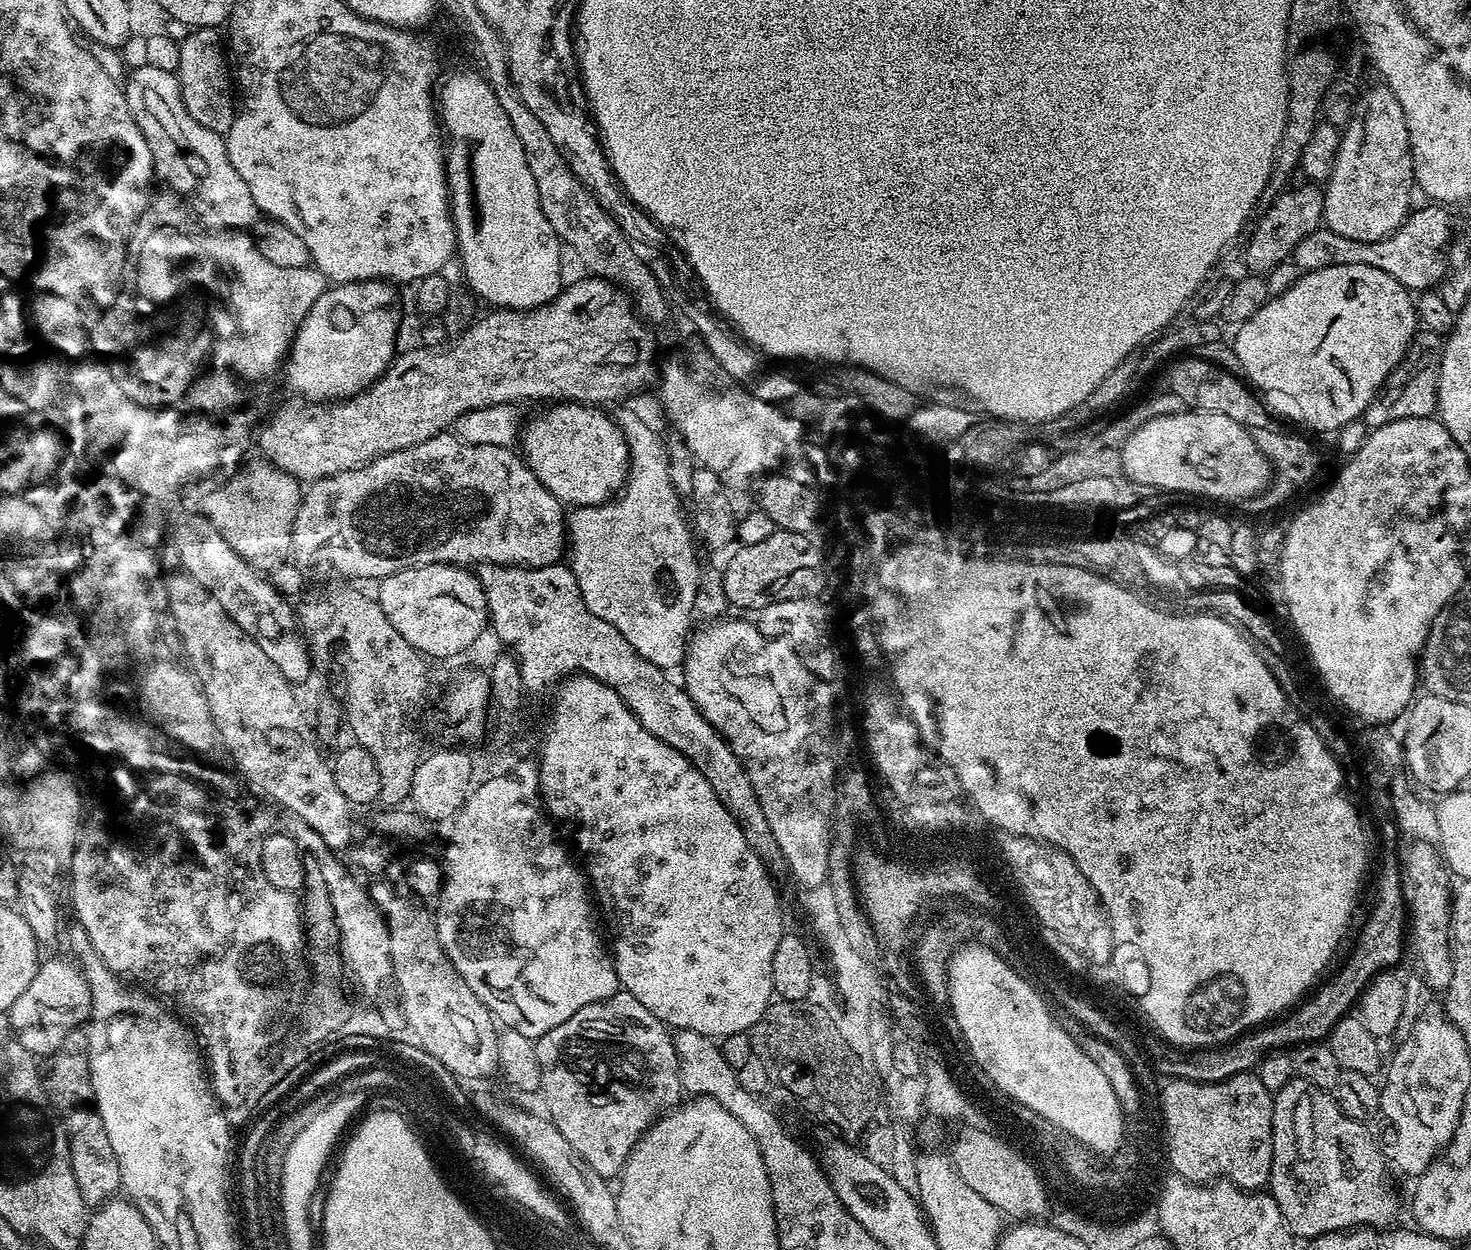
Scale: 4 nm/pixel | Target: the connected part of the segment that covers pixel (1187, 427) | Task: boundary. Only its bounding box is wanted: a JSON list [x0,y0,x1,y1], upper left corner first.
[1119,410,1272,500]

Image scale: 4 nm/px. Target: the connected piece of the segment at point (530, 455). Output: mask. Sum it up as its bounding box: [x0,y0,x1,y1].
[522,402,629,508]

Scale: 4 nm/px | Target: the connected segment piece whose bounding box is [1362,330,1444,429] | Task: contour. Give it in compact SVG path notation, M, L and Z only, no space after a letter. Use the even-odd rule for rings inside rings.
M1417 331L1412 337L1412 345L1402 358L1402 362L1385 378L1384 387L1366 406L1362 419L1368 424L1369 429L1386 426L1402 418L1426 418L1437 415L1436 391L1438 390L1438 374L1443 349L1444 340L1437 332Z

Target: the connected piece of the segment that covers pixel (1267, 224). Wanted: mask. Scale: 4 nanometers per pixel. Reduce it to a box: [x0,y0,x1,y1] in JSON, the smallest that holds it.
[1244,182,1324,274]

